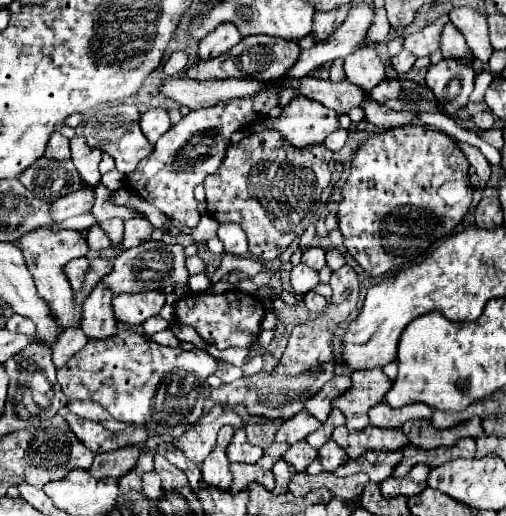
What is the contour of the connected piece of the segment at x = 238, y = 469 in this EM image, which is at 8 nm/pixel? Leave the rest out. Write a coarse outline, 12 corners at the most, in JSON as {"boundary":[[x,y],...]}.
{"boundary":[[230,464],[234,474],[232,494],[258,482],[266,490],[274,488],[272,472],[256,464]]}

